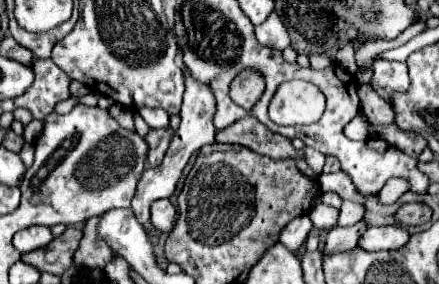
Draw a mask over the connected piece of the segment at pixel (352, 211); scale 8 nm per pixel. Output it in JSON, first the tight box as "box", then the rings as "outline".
{"box":[338,201,364,225],"outline":[[[344,201],[342,209],[340,209],[340,217],[338,217],[338,225],[354,225],[362,219],[362,211],[364,206],[356,205],[352,201]]]}

